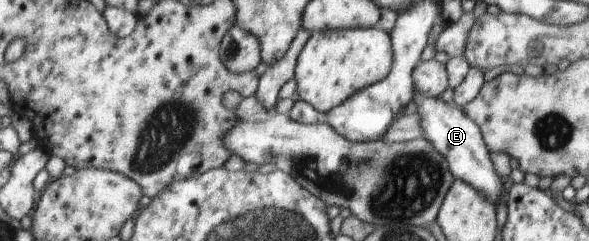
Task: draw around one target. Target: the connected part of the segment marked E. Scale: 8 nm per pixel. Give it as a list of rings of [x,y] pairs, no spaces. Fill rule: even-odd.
[[[414,89],[413,101],[417,105],[417,113],[423,129],[422,137],[435,147],[435,151],[439,151],[445,157],[454,179],[469,183],[493,205],[507,198],[508,181],[497,175],[479,126],[463,113],[462,108],[453,102],[445,103],[440,97],[427,97],[417,89]]]

